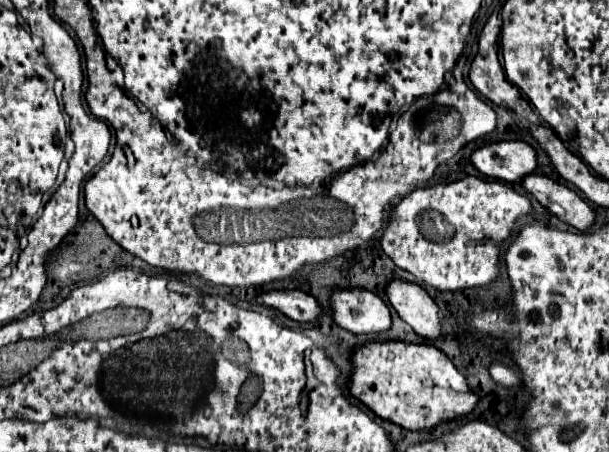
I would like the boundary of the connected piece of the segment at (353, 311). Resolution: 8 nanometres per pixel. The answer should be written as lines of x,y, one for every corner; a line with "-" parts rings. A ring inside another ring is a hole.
343,289
331,295
333,319
339,327
355,333
385,333
391,329
391,311
375,293
367,289

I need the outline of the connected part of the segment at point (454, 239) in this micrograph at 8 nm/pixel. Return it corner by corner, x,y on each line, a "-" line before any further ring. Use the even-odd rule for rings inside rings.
465,177
449,185
431,185
411,191
395,207
381,249
393,263
439,291
487,287
499,277
499,253
519,217
533,211
531,201
503,181

